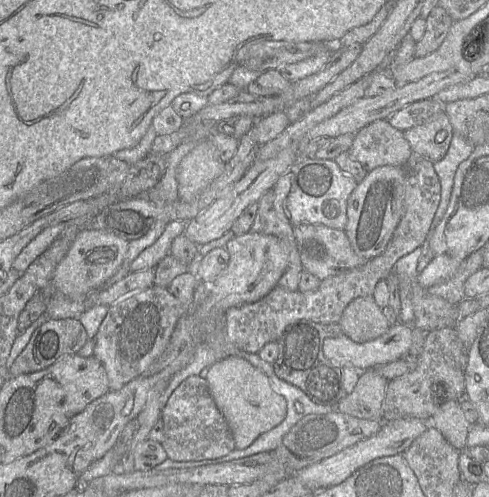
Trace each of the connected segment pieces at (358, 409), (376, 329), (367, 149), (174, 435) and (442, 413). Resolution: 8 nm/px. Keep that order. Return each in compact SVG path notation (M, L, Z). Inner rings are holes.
M375 368L362 371L353 391L339 401L336 409L357 418L379 420L388 382Z
M363 296L352 300L343 311L338 323L344 335L356 343L376 339L391 327L373 296Z
M385 119L376 120L354 134L349 150L367 172L380 166L404 166L412 157L412 149L403 132Z
M193 375L173 391L162 409L164 440L161 443L168 458L174 461L214 459L233 451L235 441L232 431L217 407L205 378Z
M461 400L445 403L430 419L430 424L459 452L467 447L470 423L464 417Z

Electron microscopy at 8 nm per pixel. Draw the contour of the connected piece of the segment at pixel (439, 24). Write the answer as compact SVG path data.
M436 5L425 19L426 27L422 39L416 44L414 57L425 57L436 51L445 40L452 24L451 16Z

